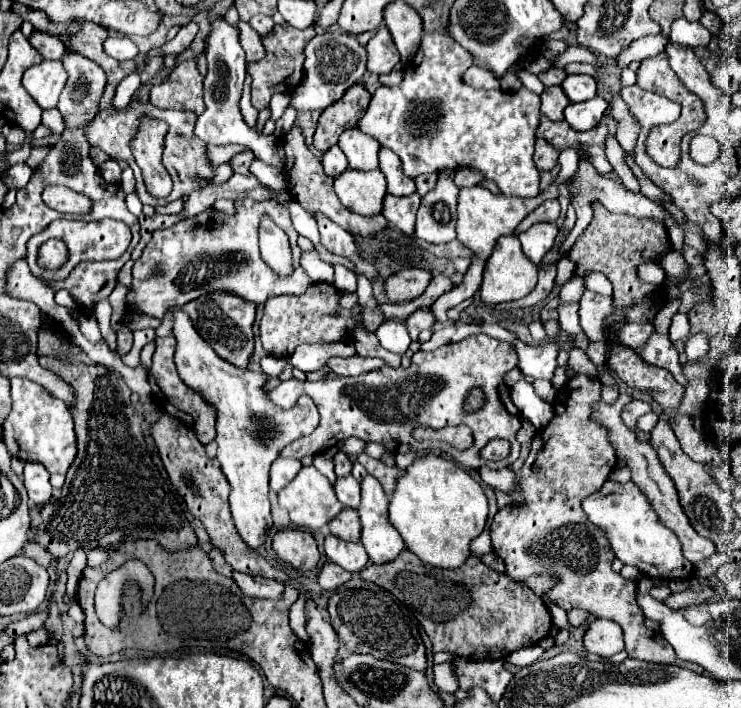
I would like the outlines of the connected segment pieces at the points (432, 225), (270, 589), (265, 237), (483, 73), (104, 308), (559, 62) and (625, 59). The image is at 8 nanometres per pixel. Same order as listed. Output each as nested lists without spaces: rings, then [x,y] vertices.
[[[454,170],[438,172],[438,184],[422,198],[414,232],[418,240],[442,244],[456,238],[458,186],[454,184],[454,174]]]
[[[232,572],[232,580],[250,598],[278,598],[282,594],[282,584],[278,584],[274,580],[260,578],[260,576],[248,576],[242,572]]]
[[[262,220],[260,252],[262,252],[262,258],[266,260],[266,264],[270,264],[270,268],[274,268],[274,272],[278,272],[280,276],[288,276],[292,272],[288,236],[272,220]]]
[[[472,64],[466,72],[464,72],[464,82],[472,88],[484,88],[484,90],[490,90],[490,88],[500,88],[500,82],[496,80],[496,76],[480,66],[480,64]]]
[[[104,300],[102,304],[98,304],[98,308],[94,308],[94,316],[96,316],[96,322],[98,322],[98,328],[102,332],[104,338],[110,338],[112,332],[110,332],[110,314],[112,314],[112,306],[108,300]]]
[[[568,46],[566,52],[562,52],[560,56],[556,56],[554,68],[564,68],[570,62],[588,62],[588,64],[596,66],[596,56],[590,50],[582,48],[582,46]]]
[[[644,36],[634,40],[634,44],[630,44],[628,48],[624,48],[618,56],[616,56],[616,66],[618,68],[628,68],[630,62],[642,62],[644,58],[652,58],[658,52],[662,52],[668,44],[668,36]]]

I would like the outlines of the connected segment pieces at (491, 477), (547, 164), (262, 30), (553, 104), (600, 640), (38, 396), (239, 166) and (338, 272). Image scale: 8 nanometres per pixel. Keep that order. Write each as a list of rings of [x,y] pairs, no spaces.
[[[488,466],[478,468],[480,478],[492,488],[492,490],[500,490],[504,494],[512,494],[518,490],[518,480],[516,474],[510,468],[502,468],[502,470],[492,470]]]
[[[538,138],[536,140],[536,152],[534,152],[534,162],[538,170],[552,170],[558,162],[560,150],[556,146],[552,146],[550,142]]]
[[[255,15],[250,20],[250,25],[260,34],[261,37],[272,32],[274,22],[272,17],[266,15]]]
[[[546,86],[544,92],[540,94],[540,100],[542,100],[540,112],[544,116],[548,116],[554,122],[564,120],[564,108],[570,104],[570,100],[566,98],[560,86]]]
[[[606,618],[592,620],[584,634],[584,648],[590,654],[602,656],[602,658],[614,656],[616,652],[624,650],[622,628],[616,628],[616,622]]]
[[[10,378],[12,384],[12,412],[2,426],[2,438],[12,456],[24,462],[40,462],[50,474],[66,474],[76,458],[76,436],[72,414],[66,404],[54,398],[46,388],[26,378]]]
[[[246,150],[246,154],[236,154],[236,156],[232,156],[230,166],[232,166],[232,170],[234,170],[234,172],[250,176],[250,170],[248,170],[248,168],[250,168],[252,158],[254,158],[254,154],[252,154],[250,150]]]
[[[334,266],[334,286],[344,292],[356,292],[356,274],[344,266]]]

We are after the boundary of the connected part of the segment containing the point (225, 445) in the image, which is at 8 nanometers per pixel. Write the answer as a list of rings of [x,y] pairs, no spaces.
[[[182,310],[174,312],[172,334],[178,342],[174,362],[180,378],[190,388],[198,390],[218,410],[216,460],[220,462],[220,468],[232,490],[230,506],[232,506],[235,528],[242,536],[242,540],[256,550],[266,542],[268,532],[272,528],[270,500],[268,500],[270,466],[286,444],[310,435],[316,429],[320,420],[318,408],[310,400],[310,396],[302,396],[292,410],[282,412],[280,408],[274,408],[274,404],[270,404],[262,388],[266,374],[240,370],[234,368],[232,364],[226,364],[226,360],[218,358],[218,354],[196,332],[192,320]]]

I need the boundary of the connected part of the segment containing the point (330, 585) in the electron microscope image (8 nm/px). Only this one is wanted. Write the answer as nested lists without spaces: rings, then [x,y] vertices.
[[[326,562],[318,574],[318,584],[328,590],[328,592],[334,592],[338,586],[342,586],[344,582],[348,582],[352,578],[350,572],[346,572],[344,568],[340,568],[338,564],[334,562]]]

